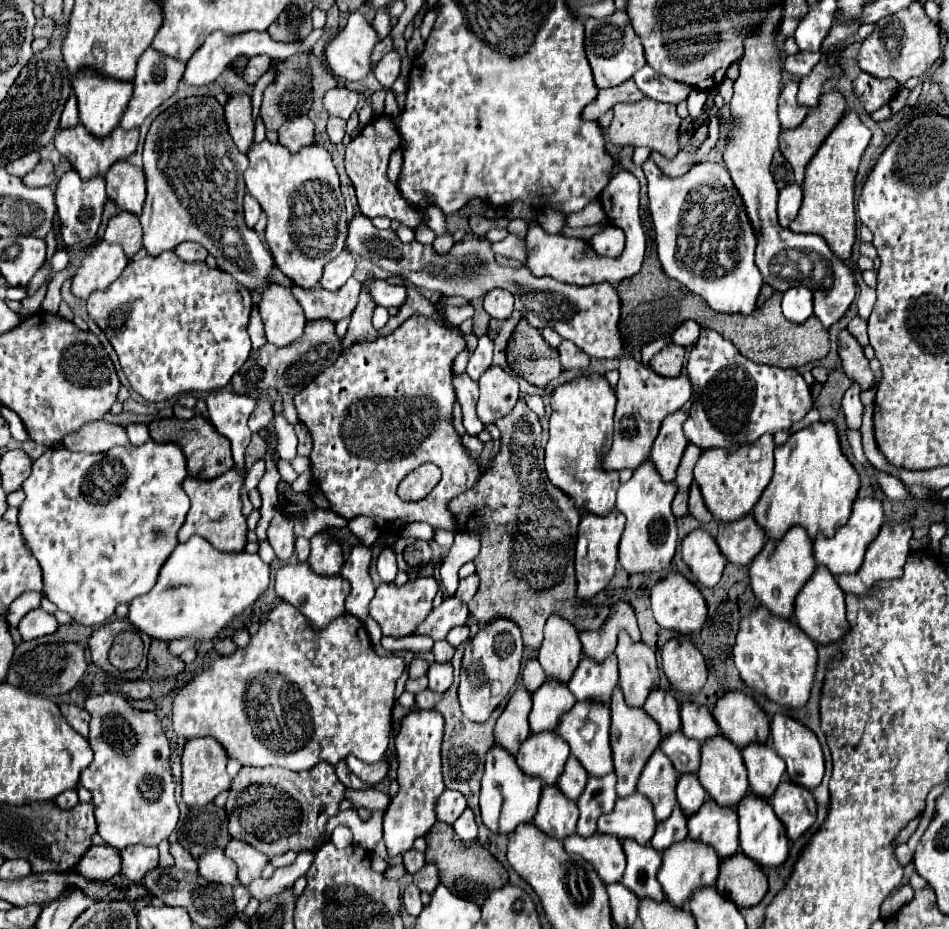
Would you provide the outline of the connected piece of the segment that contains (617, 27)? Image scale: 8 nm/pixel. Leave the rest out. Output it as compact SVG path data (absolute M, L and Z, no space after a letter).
M615 10L611 16L601 20L597 18L585 20L585 52L589 58L597 88L619 86L625 80L629 80L641 66L645 66L641 40L633 32L627 12L619 12L619 10Z

